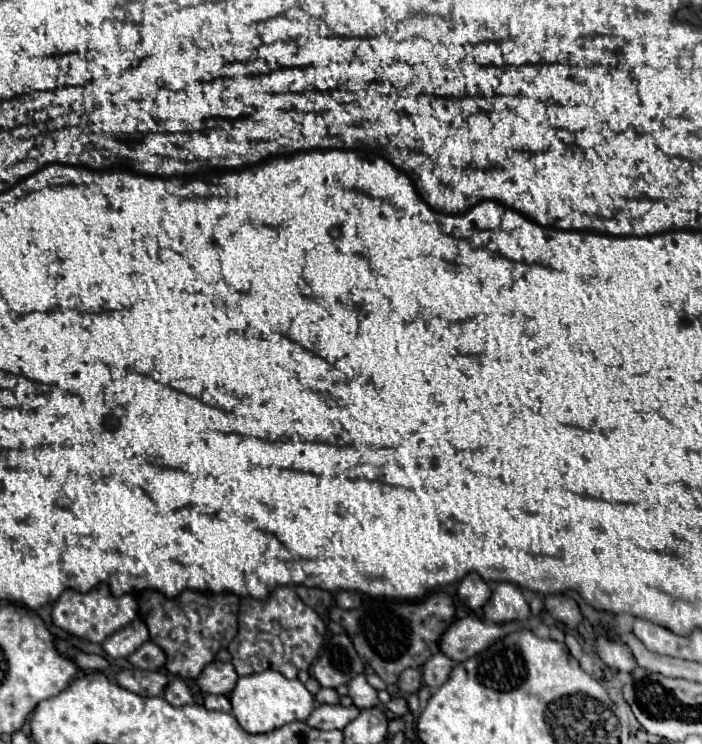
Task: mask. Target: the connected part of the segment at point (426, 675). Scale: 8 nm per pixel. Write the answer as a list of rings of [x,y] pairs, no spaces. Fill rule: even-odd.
[[[441,652],[433,654],[423,664],[423,680],[425,680],[425,684],[431,687],[440,687],[447,680],[451,668],[453,668],[453,662],[445,654],[441,654]]]

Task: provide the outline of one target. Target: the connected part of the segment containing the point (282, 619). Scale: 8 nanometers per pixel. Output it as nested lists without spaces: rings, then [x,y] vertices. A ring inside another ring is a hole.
[[[277,586],[269,598],[241,598],[239,604],[239,632],[227,648],[231,664],[239,676],[277,670],[285,678],[297,678],[299,670],[309,670],[323,644],[325,624],[315,610],[303,604],[291,586]]]

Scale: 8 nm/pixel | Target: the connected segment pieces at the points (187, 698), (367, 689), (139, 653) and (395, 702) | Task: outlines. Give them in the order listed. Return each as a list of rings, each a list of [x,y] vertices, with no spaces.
[[[171,678],[169,684],[167,684],[167,690],[163,692],[163,698],[173,704],[173,706],[185,706],[185,704],[191,704],[193,702],[193,696],[191,696],[191,690],[187,688],[187,684],[181,680],[181,678]]]
[[[363,674],[355,676],[349,682],[349,696],[351,696],[351,700],[353,700],[353,704],[357,708],[371,708],[371,706],[377,706],[379,704],[377,690],[367,684],[367,680],[365,680]]]
[[[147,640],[143,646],[139,646],[139,650],[135,650],[135,654],[129,656],[129,662],[141,670],[159,670],[165,666],[165,654],[159,646]]]
[[[391,698],[391,702],[387,704],[387,710],[391,710],[397,716],[403,716],[409,712],[409,704],[405,698]]]

